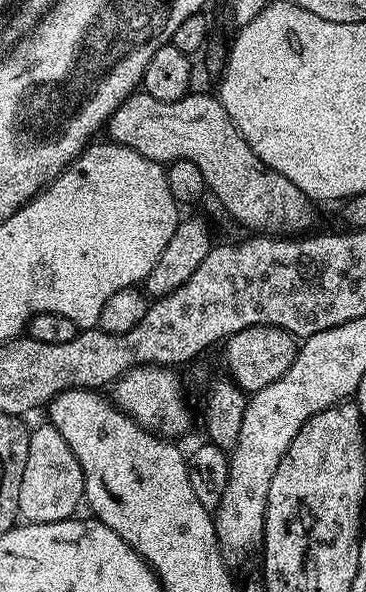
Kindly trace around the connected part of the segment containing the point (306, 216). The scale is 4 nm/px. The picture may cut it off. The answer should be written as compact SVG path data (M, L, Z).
M145 90L135 91L121 106L110 115L108 125L109 139L115 144L123 144L136 150L144 160L153 160L155 164L167 165L171 160L191 160L200 166L204 174L209 195L215 196L222 203L222 208L234 220L239 220L250 230L262 234L298 234L314 220L314 212L310 197L305 196L297 186L288 182L284 174L272 170L272 166L264 163L252 150L252 146L240 134L240 130L232 122L228 110L224 110L222 101L217 95L205 96L197 90L191 91L176 102L160 102L160 98L152 98Z

